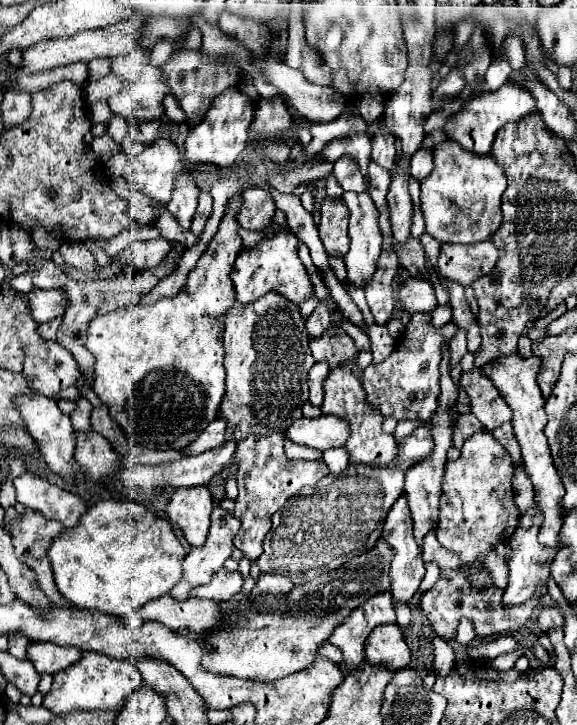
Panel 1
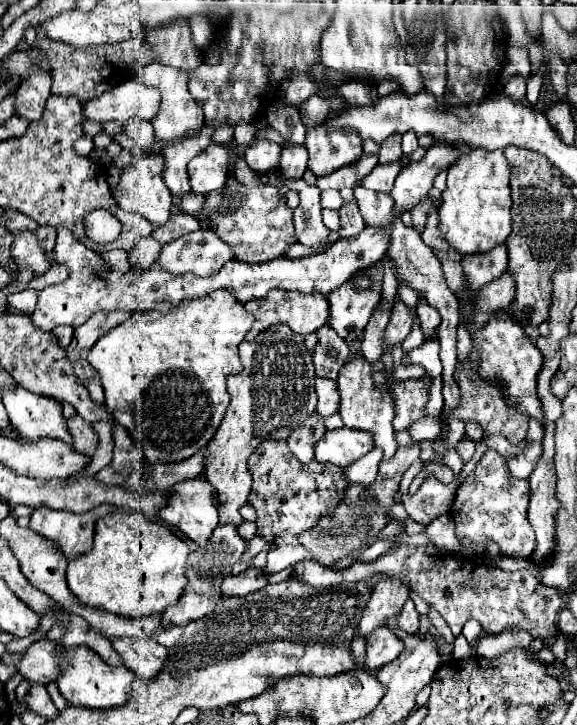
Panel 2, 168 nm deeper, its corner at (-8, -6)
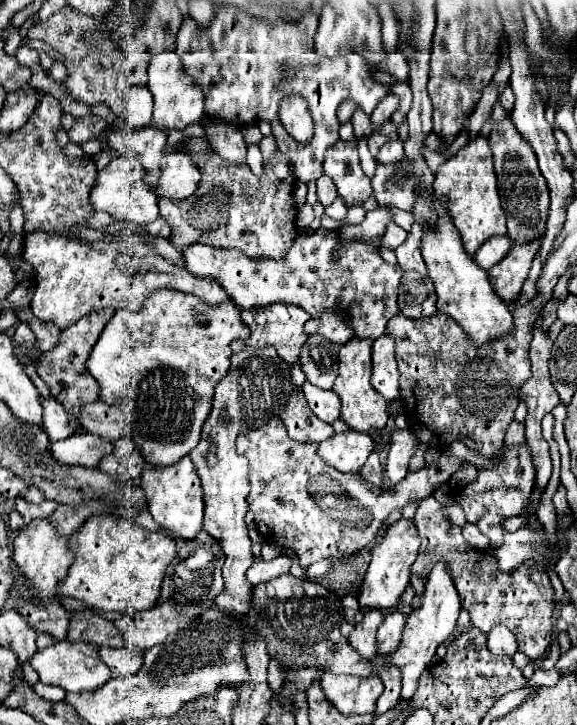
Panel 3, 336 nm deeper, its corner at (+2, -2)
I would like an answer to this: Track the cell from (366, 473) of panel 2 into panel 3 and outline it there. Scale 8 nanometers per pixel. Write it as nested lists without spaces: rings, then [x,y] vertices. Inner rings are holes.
[[[376,450],[370,454],[370,458],[366,460],[366,464],[362,466],[362,478],[368,480],[368,482],[372,482],[374,486],[382,486],[384,468],[382,468],[382,462],[380,462]]]

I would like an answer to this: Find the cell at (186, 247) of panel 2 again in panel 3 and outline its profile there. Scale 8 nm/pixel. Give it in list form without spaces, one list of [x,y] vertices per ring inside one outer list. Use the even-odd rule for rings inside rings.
[[[318,228],[312,236],[300,234],[282,260],[250,260],[238,250],[214,250],[214,246],[200,246],[200,242],[184,246],[180,254],[184,258],[184,266],[192,274],[220,280],[238,308],[268,306],[280,300],[298,304],[312,316],[328,308],[346,308],[352,314],[352,328],[356,336],[374,340],[386,332],[386,322],[398,314],[396,300],[402,270],[400,266],[386,264],[376,246],[360,242],[344,246],[338,262],[334,262],[330,252],[336,244],[338,238],[334,230]]]

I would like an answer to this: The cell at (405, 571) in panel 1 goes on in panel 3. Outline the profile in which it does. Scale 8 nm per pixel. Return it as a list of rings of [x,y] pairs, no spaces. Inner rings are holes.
[[[394,610],[384,616],[382,626],[378,628],[378,654],[388,654],[398,646],[402,630],[406,628],[406,618],[408,616],[402,610]]]

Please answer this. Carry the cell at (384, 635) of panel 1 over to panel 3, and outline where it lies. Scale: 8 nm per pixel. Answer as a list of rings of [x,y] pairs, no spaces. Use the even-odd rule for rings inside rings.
[[[368,610],[364,614],[364,620],[360,624],[356,624],[354,632],[350,634],[348,642],[360,652],[362,658],[366,658],[368,662],[374,662],[378,658],[378,642],[376,642],[376,632],[378,626],[382,624],[384,614],[380,610]]]

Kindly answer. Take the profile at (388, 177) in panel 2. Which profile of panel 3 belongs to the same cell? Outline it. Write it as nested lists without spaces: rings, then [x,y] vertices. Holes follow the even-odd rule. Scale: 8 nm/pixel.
[[[378,164],[372,176],[374,198],[382,206],[396,206],[406,212],[412,212],[414,184],[416,180],[408,164]]]

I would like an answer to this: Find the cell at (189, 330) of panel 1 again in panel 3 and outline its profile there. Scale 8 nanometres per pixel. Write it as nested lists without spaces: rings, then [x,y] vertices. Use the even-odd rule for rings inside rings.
[[[156,290],[142,310],[116,310],[94,344],[86,366],[100,384],[100,400],[122,404],[132,412],[132,432],[128,436],[140,448],[146,464],[170,466],[198,444],[200,430],[212,410],[214,388],[230,368],[230,342],[246,338],[246,324],[238,320],[238,314],[232,320],[232,310],[214,310],[178,290]]]

